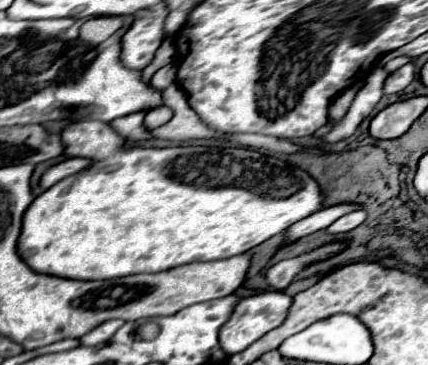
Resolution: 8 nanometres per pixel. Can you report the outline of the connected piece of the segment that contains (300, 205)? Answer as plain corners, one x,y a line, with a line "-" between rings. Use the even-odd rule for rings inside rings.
82,121
80,127
72,127
68,131
72,133
70,135
72,145
90,145
90,159
94,159
96,163
88,171
82,171
80,175
74,175
74,177
68,177
66,181
56,183
56,187
48,189
40,197
36,197
34,203
26,209
24,221
22,221
22,233
18,237
18,255
26,261
28,267
32,267
34,271
40,271
40,273
92,281
92,279
116,279
116,277
126,277
126,275
134,275
134,273
158,273
164,269
174,269
178,265
188,265
188,263
196,263
196,261
226,259
226,257
234,257
234,255
240,255
240,253
246,253
246,251
258,247
260,243
268,241
270,237
286,231
296,221
306,219
312,213
318,213
320,209
324,209
322,191
320,191
318,183
304,169
290,165
288,161
262,155
252,149
208,147
208,145
170,147
170,149
124,149
124,139
120,139
120,135
116,135
116,131
112,131
112,127
102,121
-
90,131
96,131
98,135
94,135
94,137
82,135
82,133
90,133

